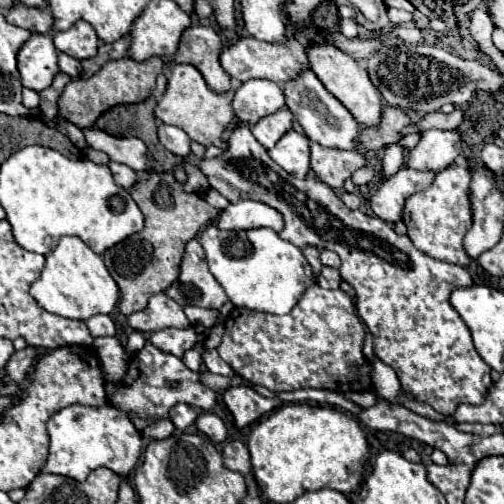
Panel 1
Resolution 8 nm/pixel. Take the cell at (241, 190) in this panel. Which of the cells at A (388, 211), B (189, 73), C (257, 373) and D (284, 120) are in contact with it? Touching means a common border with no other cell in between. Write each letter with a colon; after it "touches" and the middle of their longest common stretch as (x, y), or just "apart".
A: touches (381, 218)
B: touches (242, 126)
C: touches (359, 316)
D: touches (257, 140)

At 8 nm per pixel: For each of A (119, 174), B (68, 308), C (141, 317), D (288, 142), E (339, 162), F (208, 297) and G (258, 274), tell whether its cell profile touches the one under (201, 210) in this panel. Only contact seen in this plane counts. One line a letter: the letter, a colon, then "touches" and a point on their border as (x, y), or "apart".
A: touches (135, 182)
B: touches (114, 281)
C: touches (146, 305)
D: apart
E: apart
F: touches (181, 262)
G: touches (204, 227)

